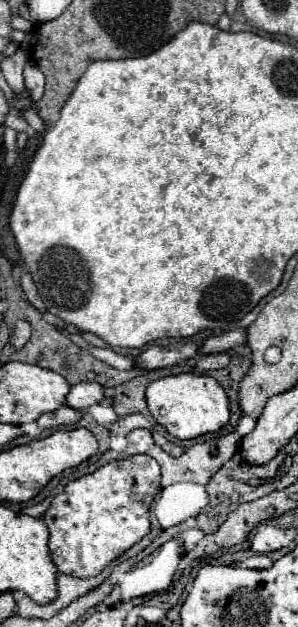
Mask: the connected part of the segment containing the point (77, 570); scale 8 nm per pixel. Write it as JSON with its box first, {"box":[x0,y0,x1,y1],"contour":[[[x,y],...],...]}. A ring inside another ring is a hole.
{"box":[43,454,159,578],"contour":[[[143,454],[113,460],[93,474],[69,482],[43,516],[51,532],[49,550],[57,570],[75,578],[97,576],[111,560],[149,534],[149,508],[159,490],[159,464]]]}

